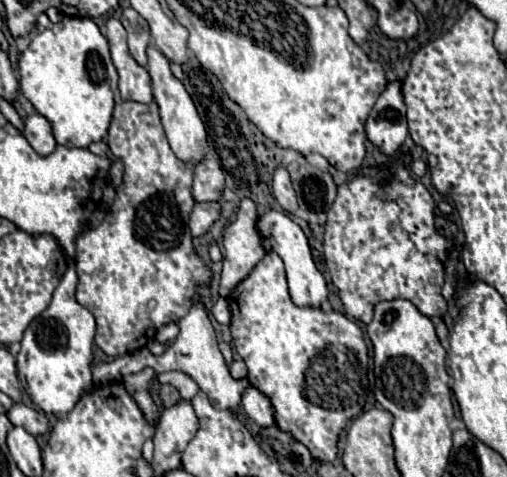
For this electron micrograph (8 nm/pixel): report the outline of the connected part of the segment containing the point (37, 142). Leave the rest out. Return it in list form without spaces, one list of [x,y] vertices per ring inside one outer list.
[[[33,114],[25,120],[23,134],[39,156],[49,156],[57,148],[57,142],[51,132],[51,124],[41,114]]]

